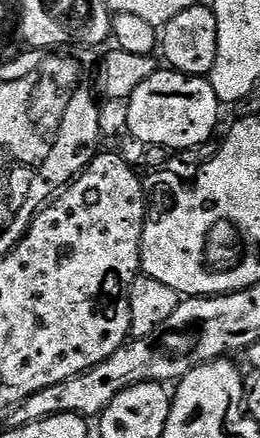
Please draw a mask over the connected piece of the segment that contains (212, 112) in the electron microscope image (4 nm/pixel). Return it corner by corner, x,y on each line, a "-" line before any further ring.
159,70
127,101
125,120
129,123
129,132
141,144
154,144
157,148
197,148
213,136
217,128
217,115
223,111
223,105
217,99
215,90
208,79
188,76
182,72

